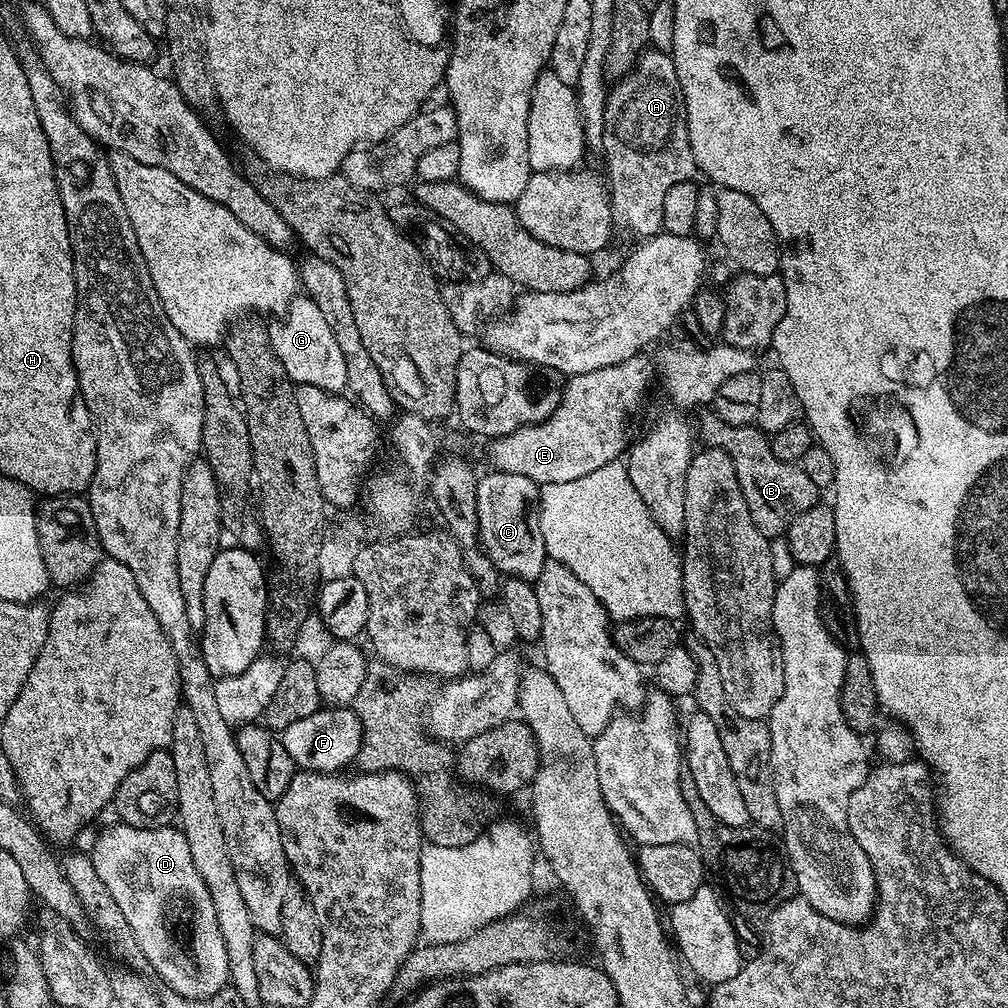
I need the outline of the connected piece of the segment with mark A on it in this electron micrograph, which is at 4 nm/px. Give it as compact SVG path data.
M645 50L641 52L636 65L618 82L611 85L604 111L604 164L608 167L612 214L617 225L637 232L640 238L655 236L664 227L662 202L666 190L678 182L692 180L698 169L694 150L690 150L688 115L684 109L684 95L678 82L678 70L667 52Z

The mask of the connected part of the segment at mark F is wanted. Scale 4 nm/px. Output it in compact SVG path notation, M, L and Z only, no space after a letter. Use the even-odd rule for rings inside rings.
M324 706L320 711L310 714L310 718L298 718L298 722L286 726L286 730L279 733L279 737L282 746L286 746L286 754L294 758L297 769L336 774L355 761L364 741L364 731L351 707Z

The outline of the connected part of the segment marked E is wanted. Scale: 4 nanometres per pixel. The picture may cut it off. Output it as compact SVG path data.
M637 354L614 366L606 366L602 370L590 370L590 374L578 374L567 381L564 393L558 396L556 408L539 424L524 424L505 436L495 437L488 448L488 460L498 472L522 474L522 478L530 478L538 485L548 483L571 482L583 478L606 466L612 461L619 461L625 455L628 440L628 424L624 419L631 408L640 404L644 391L648 388L648 379L652 372L648 369L647 355Z

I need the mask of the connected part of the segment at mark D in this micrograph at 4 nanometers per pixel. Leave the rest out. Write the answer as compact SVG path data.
M115 822L109 826L105 832L101 831L97 835L94 846L91 850L94 870L102 877L102 882L106 882L106 890L110 890L110 898L118 902L118 910L122 910L122 918L130 926L132 936L140 948L140 956L148 959L148 964L169 984L171 991L177 996L184 996L187 1000L205 1000L214 994L218 994L224 988L229 987L230 977L228 975L228 955L226 954L226 942L222 942L222 930L218 930L218 914L214 914L214 898L210 898L210 890L206 890L206 882L198 874L198 869L194 867L194 861L190 858L190 846L186 846L186 838L179 827L169 826L167 828L135 828L123 822Z

